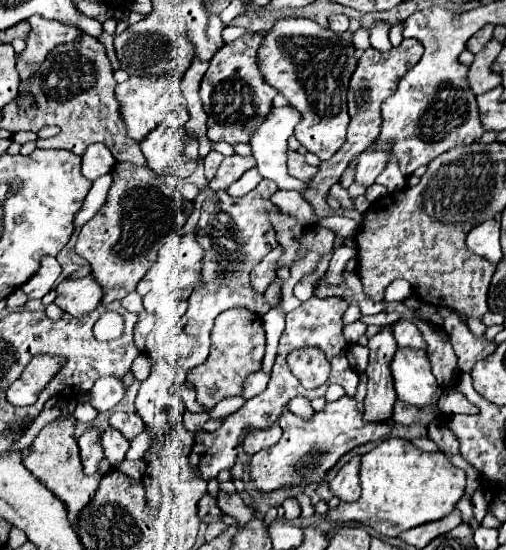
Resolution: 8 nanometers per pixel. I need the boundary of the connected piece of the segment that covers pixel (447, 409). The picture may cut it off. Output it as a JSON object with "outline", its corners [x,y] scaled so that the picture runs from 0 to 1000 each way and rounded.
{"outline":[[[881,707],[866,729],[866,744],[881,755],[893,755],[893,751],[917,751],[917,755],[941,755],[945,751],[945,740],[925,733],[917,725],[917,718],[901,718],[893,707]]]}

